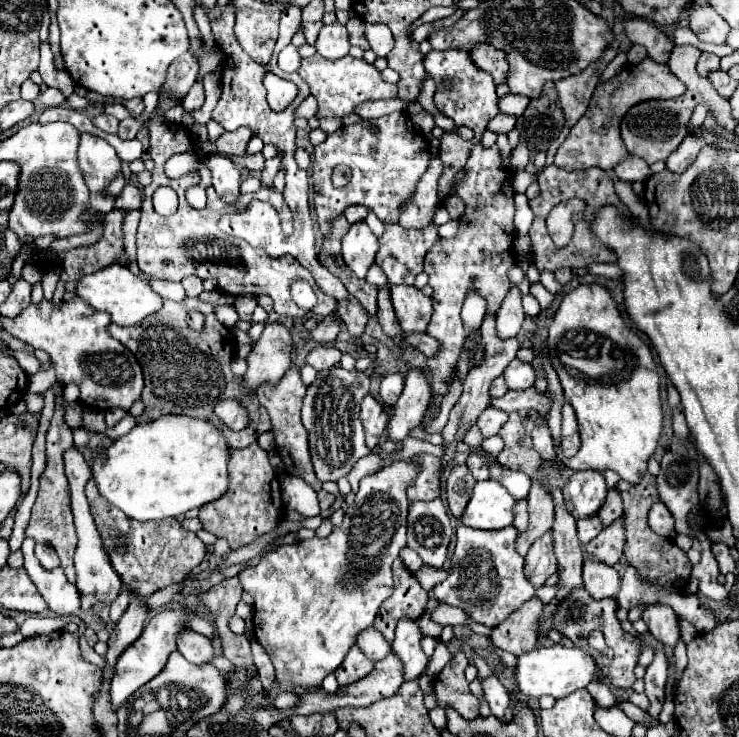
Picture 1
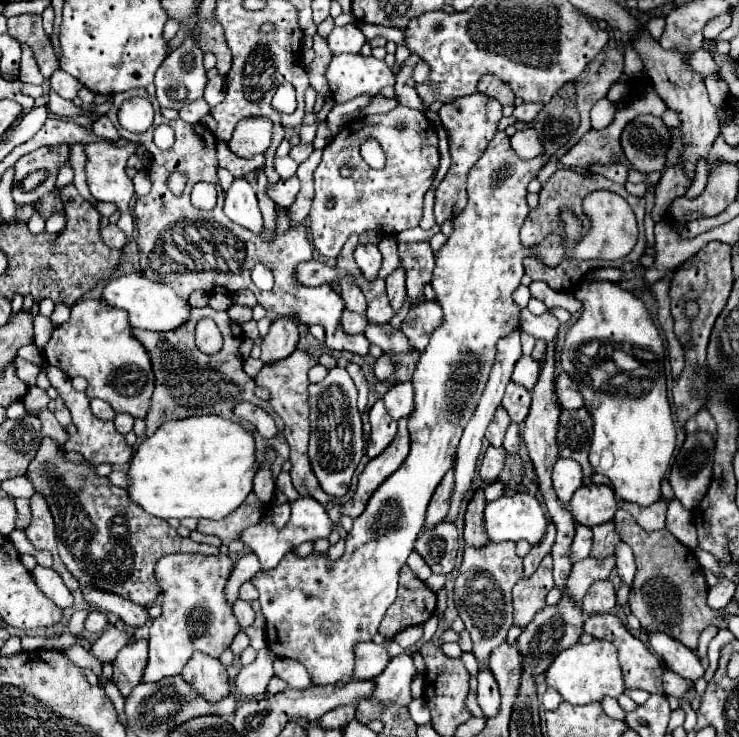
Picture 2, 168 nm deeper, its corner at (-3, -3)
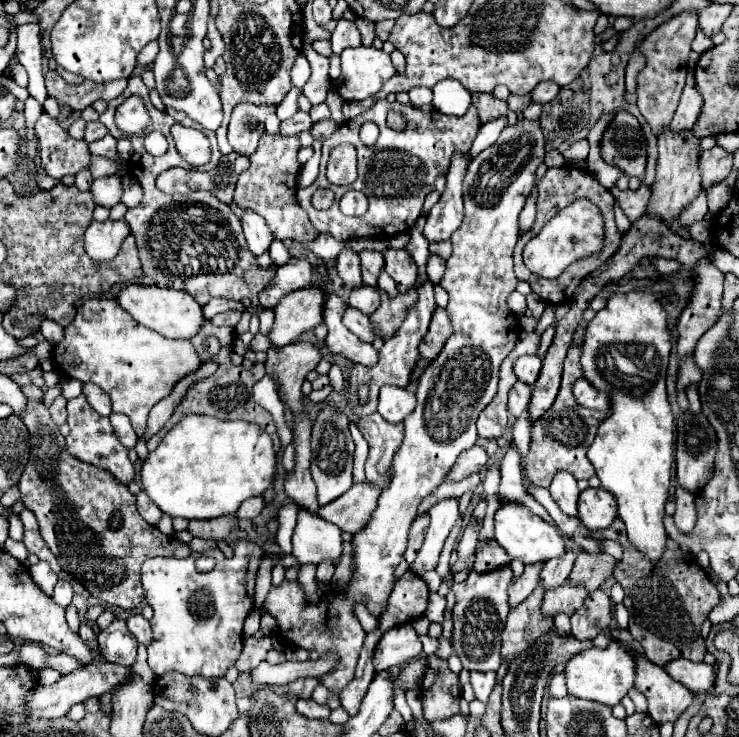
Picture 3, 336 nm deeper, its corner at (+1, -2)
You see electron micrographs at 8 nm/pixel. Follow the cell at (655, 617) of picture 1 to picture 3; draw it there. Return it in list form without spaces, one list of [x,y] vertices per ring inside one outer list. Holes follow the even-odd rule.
[[[672,660],[666,664],[664,670],[680,684],[684,684],[692,692],[710,694],[716,684],[716,666],[714,664],[692,664],[690,660]]]

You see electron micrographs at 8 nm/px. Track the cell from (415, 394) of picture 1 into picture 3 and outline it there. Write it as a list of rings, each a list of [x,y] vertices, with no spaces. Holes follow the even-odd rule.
[[[368,482],[354,484],[346,494],[316,510],[316,516],[336,524],[342,532],[358,532],[366,526],[372,512],[378,506],[380,488],[372,488]]]

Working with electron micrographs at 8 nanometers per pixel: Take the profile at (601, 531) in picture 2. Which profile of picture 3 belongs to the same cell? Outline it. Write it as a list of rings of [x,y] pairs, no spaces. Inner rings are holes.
[[[588,552],[578,554],[574,568],[568,576],[570,584],[584,584],[584,588],[588,592],[594,592],[596,588],[600,588],[600,584],[604,582],[604,578],[612,576],[612,568],[614,568],[614,558],[610,554],[600,554],[600,556],[592,556]]]

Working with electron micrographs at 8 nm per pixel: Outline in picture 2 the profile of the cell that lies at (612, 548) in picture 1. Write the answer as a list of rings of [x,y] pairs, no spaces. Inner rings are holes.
[[[616,555],[610,557],[586,557],[572,567],[572,575],[568,579],[568,593],[574,601],[582,601],[586,589],[596,579],[608,579],[608,575],[616,569]]]

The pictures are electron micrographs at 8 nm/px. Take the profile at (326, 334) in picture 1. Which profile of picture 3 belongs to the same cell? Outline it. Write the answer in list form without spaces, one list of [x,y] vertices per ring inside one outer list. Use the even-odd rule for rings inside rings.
[[[360,286],[360,288],[354,288],[350,292],[350,298],[348,298],[348,304],[364,314],[372,314],[378,306],[380,306],[380,292],[378,288],[372,288],[372,286]]]

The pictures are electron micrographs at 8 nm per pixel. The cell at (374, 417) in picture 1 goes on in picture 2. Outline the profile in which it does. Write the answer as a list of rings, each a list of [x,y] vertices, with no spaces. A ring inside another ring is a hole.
[[[378,399],[370,409],[370,425],[372,437],[368,443],[368,457],[376,457],[382,453],[384,447],[388,447],[388,443],[396,435],[396,421],[386,413],[382,399]]]

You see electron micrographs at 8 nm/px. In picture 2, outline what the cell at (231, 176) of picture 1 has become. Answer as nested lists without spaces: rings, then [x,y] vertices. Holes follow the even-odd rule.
[[[234,177],[230,189],[226,191],[224,213],[252,233],[260,233],[262,229],[262,213],[258,209],[256,193],[244,177]]]

